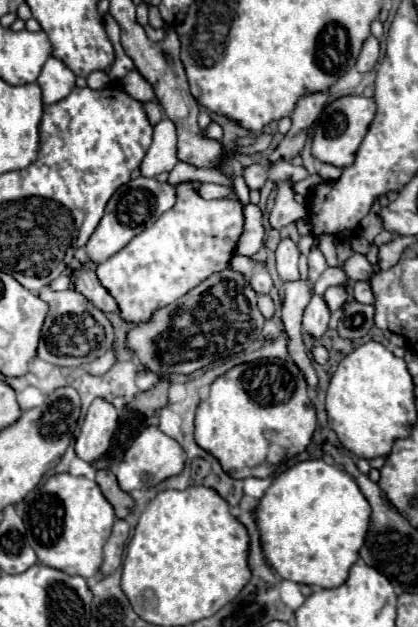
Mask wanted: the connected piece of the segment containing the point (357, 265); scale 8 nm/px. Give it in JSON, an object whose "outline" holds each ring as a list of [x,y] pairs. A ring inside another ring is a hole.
{"outline":[[[363,254],[349,256],[345,260],[345,264],[343,264],[343,270],[353,282],[357,282],[357,280],[371,280],[371,276],[373,276],[373,268],[371,268],[369,260]]]}

